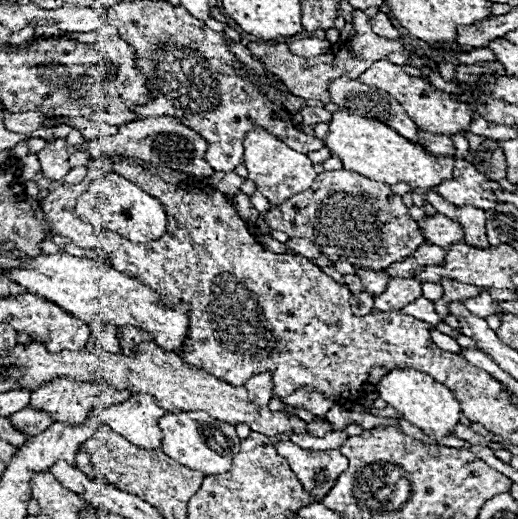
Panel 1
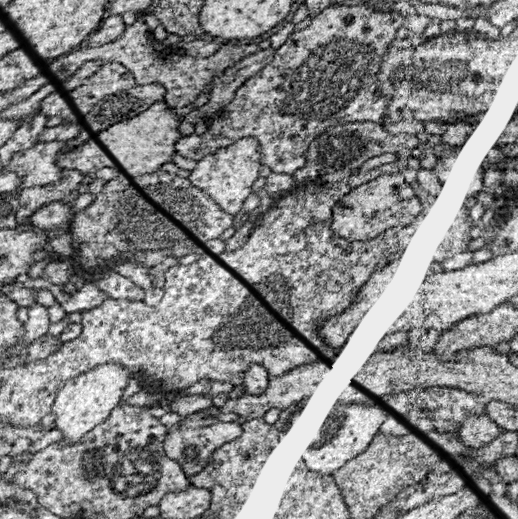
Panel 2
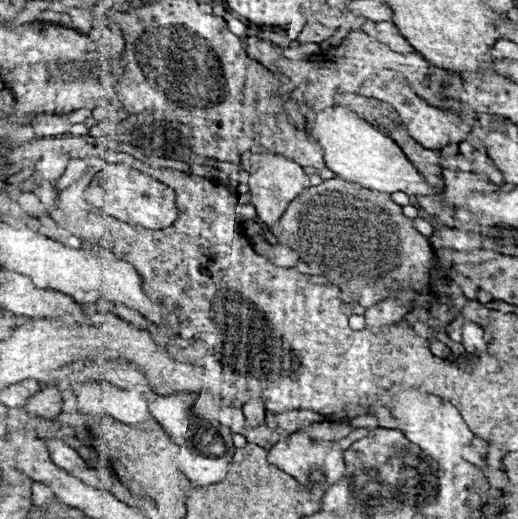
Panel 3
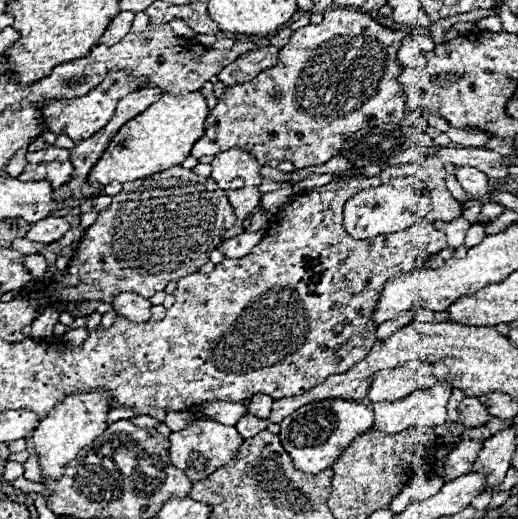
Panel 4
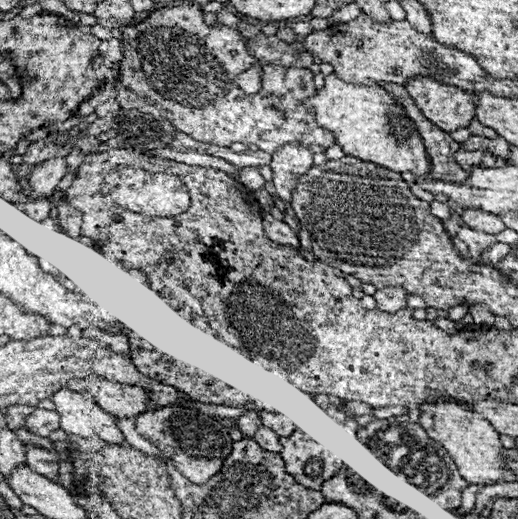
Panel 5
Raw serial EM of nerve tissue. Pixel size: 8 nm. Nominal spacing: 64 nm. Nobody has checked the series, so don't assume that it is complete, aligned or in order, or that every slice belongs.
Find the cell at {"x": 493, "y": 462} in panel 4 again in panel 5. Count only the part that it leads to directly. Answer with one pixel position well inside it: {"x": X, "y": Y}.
{"x": 8, "y": 454}

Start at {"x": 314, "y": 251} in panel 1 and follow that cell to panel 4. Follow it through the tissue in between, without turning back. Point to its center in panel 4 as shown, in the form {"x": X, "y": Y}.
{"x": 236, "y": 247}

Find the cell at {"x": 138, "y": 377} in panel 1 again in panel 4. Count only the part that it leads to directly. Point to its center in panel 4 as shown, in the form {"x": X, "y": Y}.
{"x": 485, "y": 362}

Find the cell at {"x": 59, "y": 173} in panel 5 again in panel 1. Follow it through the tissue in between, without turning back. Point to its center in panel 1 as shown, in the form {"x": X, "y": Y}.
{"x": 53, "y": 161}

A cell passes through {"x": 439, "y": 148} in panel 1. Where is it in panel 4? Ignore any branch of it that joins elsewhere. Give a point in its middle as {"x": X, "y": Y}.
{"x": 61, "y": 155}

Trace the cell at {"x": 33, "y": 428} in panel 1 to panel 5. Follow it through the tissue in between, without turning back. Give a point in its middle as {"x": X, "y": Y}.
{"x": 44, "y": 421}

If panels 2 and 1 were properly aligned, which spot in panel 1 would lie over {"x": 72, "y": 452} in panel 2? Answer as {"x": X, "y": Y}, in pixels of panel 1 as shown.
{"x": 446, "y": 458}

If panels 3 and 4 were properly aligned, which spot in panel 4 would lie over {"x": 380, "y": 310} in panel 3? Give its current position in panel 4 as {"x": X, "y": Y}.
{"x": 134, "y": 300}

